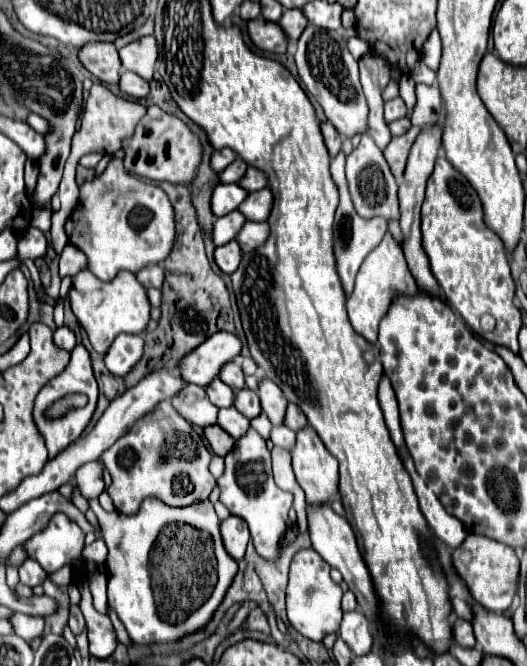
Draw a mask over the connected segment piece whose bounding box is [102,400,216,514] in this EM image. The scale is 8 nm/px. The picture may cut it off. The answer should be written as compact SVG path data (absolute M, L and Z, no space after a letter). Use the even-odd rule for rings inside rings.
M162 400L152 412L134 422L134 426L114 442L104 454L104 466L112 476L112 486L108 494L120 514L136 514L146 496L156 496L168 506L184 506L196 500L206 500L216 486L214 476L208 472L208 460L212 458L202 440L196 440L196 456L192 460L182 460L172 456L178 438L182 434L194 436L196 430L172 408L168 400Z

